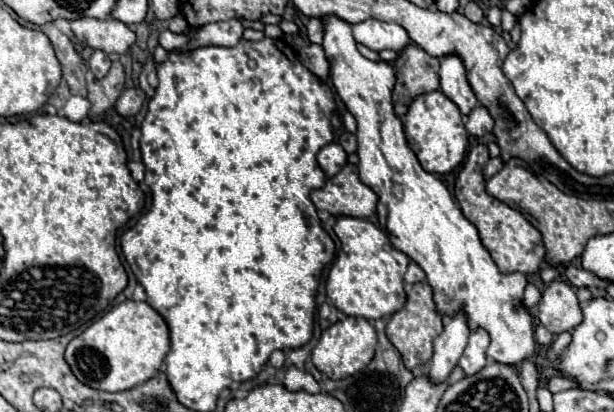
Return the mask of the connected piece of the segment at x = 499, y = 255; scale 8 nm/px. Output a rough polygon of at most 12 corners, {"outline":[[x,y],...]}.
{"outline":[[487,146],[459,172],[465,216],[503,274],[535,274],[537,228],[485,192]]}

